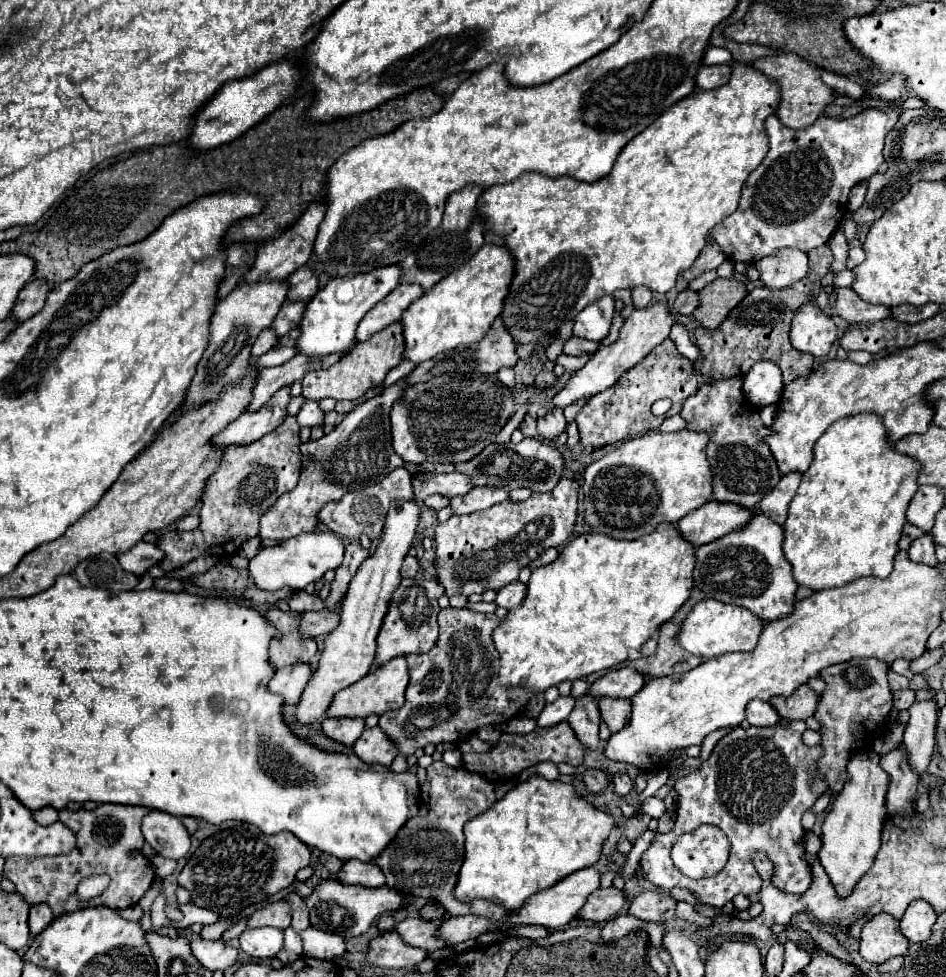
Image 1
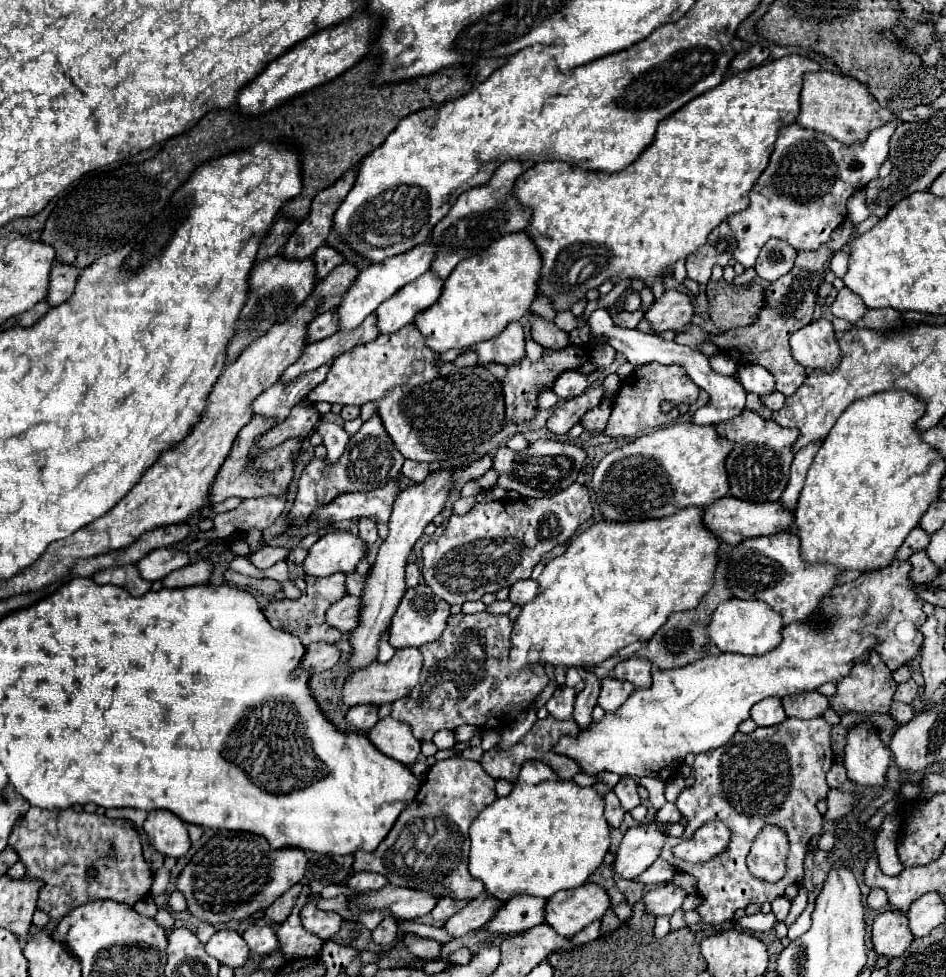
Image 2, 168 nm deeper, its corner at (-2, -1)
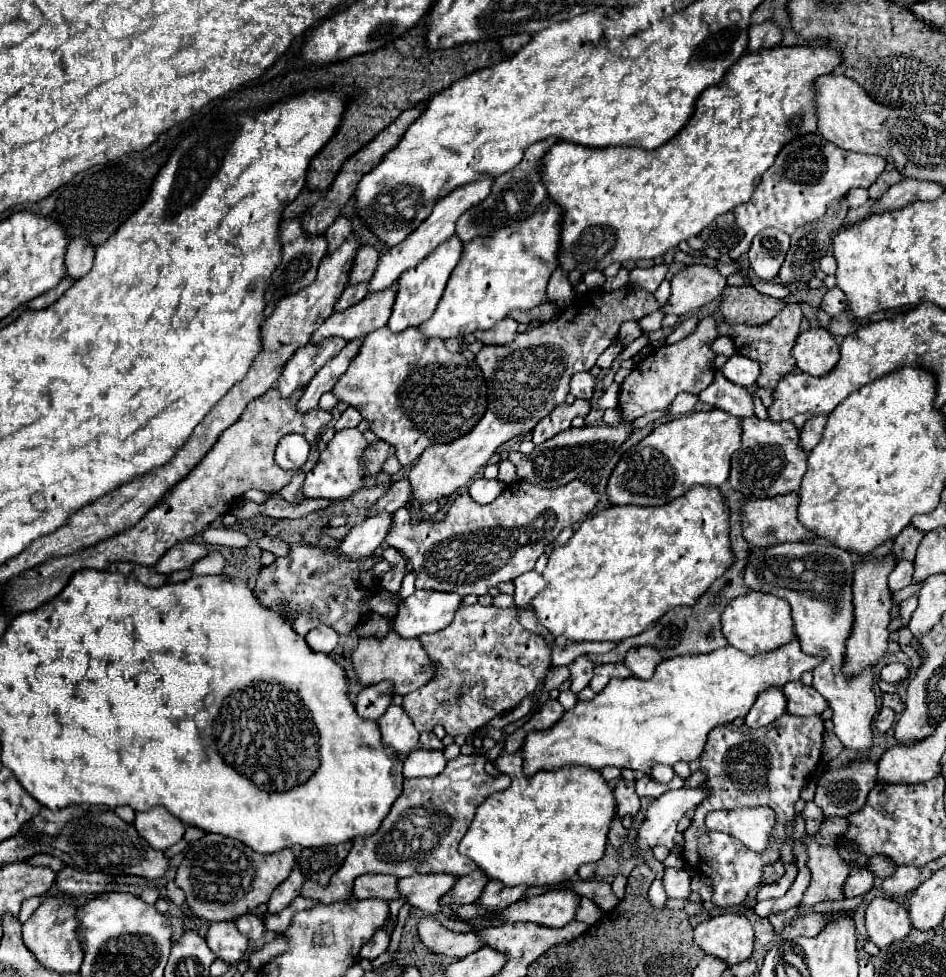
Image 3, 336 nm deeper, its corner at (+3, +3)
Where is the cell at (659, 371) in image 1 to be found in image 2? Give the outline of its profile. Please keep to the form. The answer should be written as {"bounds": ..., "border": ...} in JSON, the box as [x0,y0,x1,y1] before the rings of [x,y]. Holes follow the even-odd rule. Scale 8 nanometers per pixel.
{"bounds":[604,362,700,438],"border":[[[650,362],[642,368],[636,368],[630,378],[622,380],[620,392],[616,394],[616,402],[612,406],[610,420],[606,424],[604,434],[610,438],[630,438],[642,432],[650,432],[654,428],[672,424],[680,418],[680,404],[694,404],[700,394],[700,388],[686,376],[686,370],[678,364],[666,366],[658,362]],[[662,402],[670,402],[674,408],[670,412],[662,412]]]}

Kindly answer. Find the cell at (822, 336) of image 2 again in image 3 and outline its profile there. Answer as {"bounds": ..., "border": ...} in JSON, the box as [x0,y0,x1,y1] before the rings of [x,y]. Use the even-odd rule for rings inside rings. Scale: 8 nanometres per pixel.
{"bounds":[791,328,839,376],"border":[[[809,328],[799,334],[791,354],[797,368],[813,376],[827,374],[839,362],[839,346],[827,328]]]}

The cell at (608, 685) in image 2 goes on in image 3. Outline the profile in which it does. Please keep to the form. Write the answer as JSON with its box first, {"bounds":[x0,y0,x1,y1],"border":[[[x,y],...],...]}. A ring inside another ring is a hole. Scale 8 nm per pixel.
{"bounds":[589,662,631,694],"border":[[[617,662],[617,664],[601,664],[601,666],[595,666],[595,674],[591,678],[589,688],[595,694],[599,694],[609,684],[611,678],[629,678],[629,676],[631,676],[629,668],[625,664],[621,664],[621,662]]]}

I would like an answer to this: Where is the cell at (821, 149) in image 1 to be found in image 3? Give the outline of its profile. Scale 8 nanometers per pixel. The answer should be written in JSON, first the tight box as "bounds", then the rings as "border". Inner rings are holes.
{"bounds":[729,134,885,260],"border":[[[803,134],[793,138],[779,150],[775,164],[761,176],[751,200],[733,210],[735,222],[745,232],[745,238],[729,252],[731,258],[739,260],[747,254],[753,238],[765,228],[777,228],[785,234],[793,234],[797,228],[821,220],[831,202],[843,200],[851,188],[869,188],[883,170],[885,160],[881,156],[845,152],[821,134]]]}

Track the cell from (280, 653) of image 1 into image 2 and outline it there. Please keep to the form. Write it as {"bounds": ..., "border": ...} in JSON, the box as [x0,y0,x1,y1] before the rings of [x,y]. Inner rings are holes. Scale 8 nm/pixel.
{"bounds":[264,574,346,646],"border":[[[332,574],[328,578],[316,578],[316,576],[306,576],[306,590],[300,594],[298,600],[272,600],[266,608],[264,608],[264,616],[268,618],[268,622],[274,628],[286,630],[290,634],[296,634],[304,646],[312,644],[312,642],[338,642],[342,638],[342,632],[338,632],[336,628],[332,628],[326,622],[326,610],[342,600],[342,596],[346,594],[346,574]]]}

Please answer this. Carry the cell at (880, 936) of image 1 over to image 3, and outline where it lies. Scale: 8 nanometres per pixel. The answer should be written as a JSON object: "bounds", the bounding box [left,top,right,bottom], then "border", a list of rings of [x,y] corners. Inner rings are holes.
{"bounds":[865,898,911,948],"border":[[[873,898],[865,910],[869,940],[879,948],[903,940],[911,932],[911,920],[903,904],[889,898]]]}

